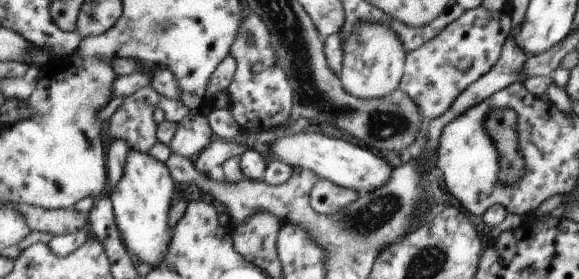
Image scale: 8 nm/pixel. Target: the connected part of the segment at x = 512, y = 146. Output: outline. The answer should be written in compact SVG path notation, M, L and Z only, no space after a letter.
M511 108L494 109L486 113L483 129L498 154L498 181L505 187L516 186L526 174L519 146L518 115Z

